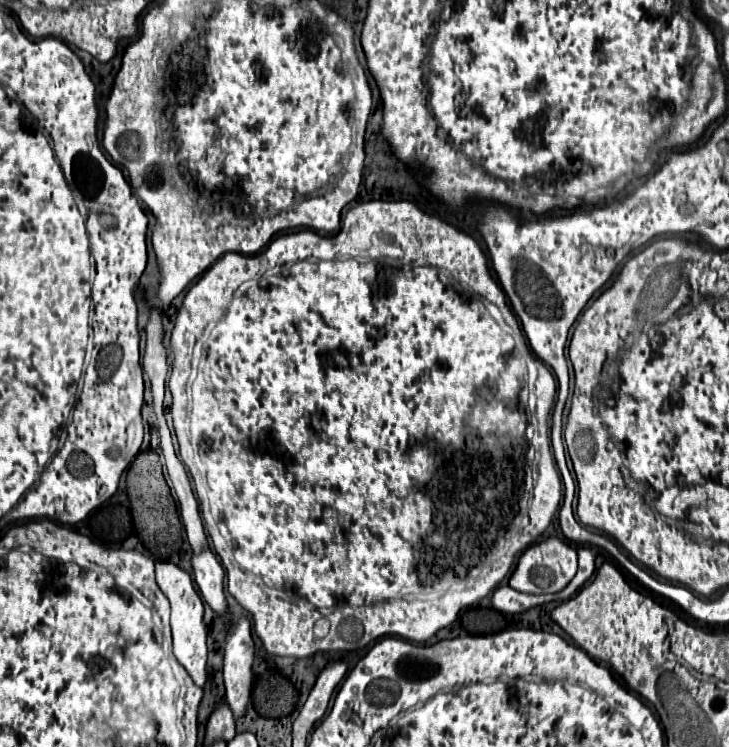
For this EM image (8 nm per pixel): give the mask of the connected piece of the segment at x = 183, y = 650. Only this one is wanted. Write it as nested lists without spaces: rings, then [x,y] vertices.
[[[157,561],[155,563],[157,573],[157,585],[171,601],[171,631],[173,631],[173,653],[179,659],[179,663],[187,669],[187,673],[193,677],[195,685],[203,687],[207,681],[207,629],[203,623],[203,601],[199,593],[193,587],[191,575],[183,571],[179,565],[169,561]]]

